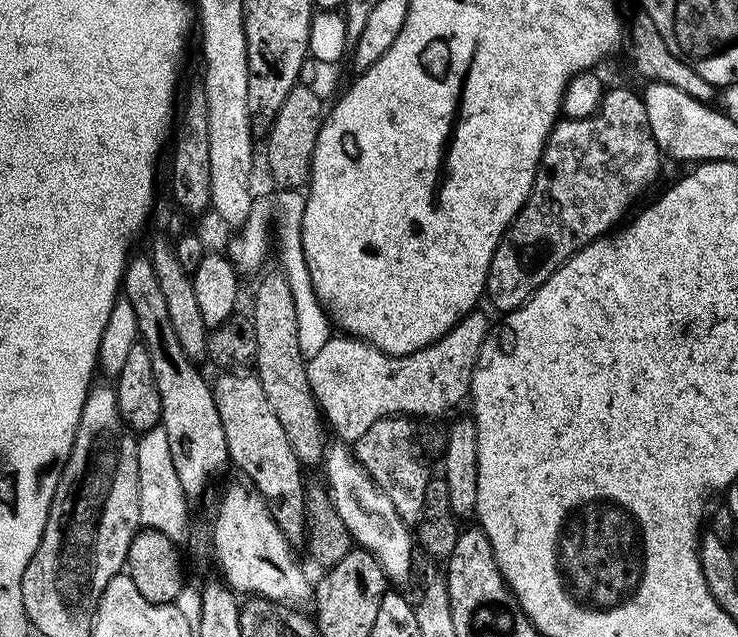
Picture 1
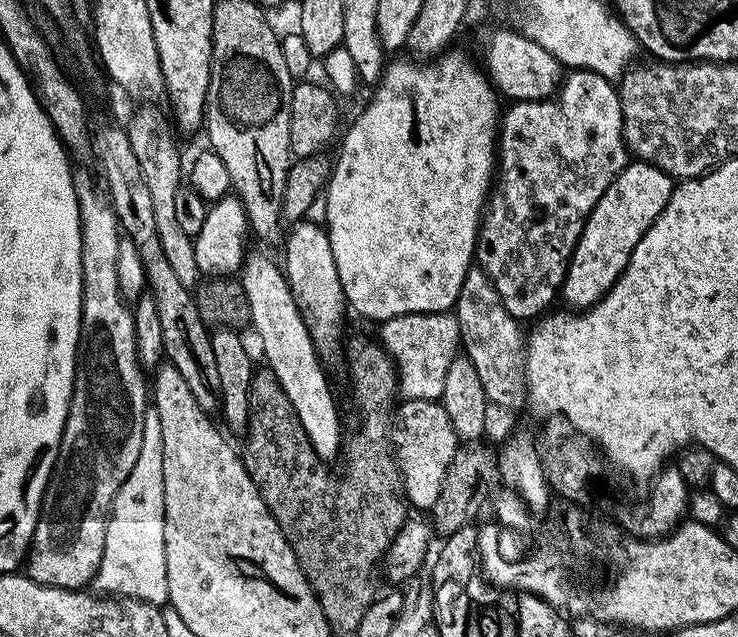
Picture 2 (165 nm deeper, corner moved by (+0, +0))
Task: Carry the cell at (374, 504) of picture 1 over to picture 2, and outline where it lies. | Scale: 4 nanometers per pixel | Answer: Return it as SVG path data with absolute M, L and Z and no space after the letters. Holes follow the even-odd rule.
M249 259L242 268L242 283L246 302L250 306L250 328L256 331L260 348L264 351L263 363L278 378L286 398L290 398L290 406L294 406L298 422L302 422L310 438L310 446L321 460L332 462L340 452L340 412L336 409L336 400L332 397L332 388L324 373L322 357L316 351L296 308L284 272L275 272L270 265Z

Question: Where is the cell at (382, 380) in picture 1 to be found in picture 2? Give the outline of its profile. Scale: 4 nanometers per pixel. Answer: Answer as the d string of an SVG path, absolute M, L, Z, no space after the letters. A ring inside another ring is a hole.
M416 312L381 323L381 347L396 364L399 393L409 400L437 400L442 394L446 374L461 342L459 324L450 312Z

